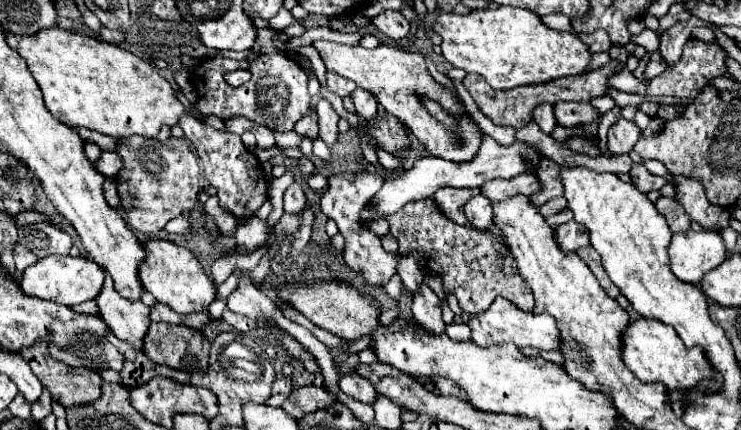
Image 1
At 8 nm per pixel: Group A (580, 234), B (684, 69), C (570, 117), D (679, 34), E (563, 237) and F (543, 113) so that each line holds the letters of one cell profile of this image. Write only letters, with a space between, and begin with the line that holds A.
A E
B
C
D
F

